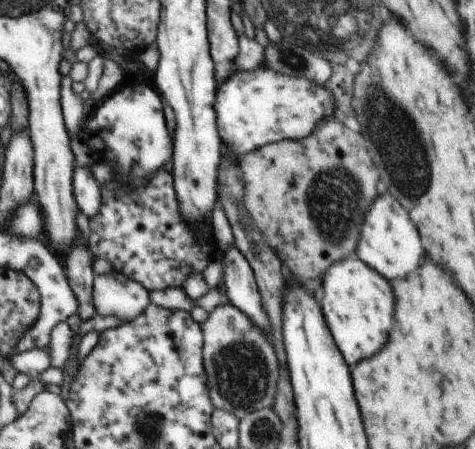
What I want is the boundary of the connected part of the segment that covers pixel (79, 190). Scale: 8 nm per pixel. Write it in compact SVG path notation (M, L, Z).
M75 166L72 174L73 194L80 212L94 218L102 206L101 188L88 166Z

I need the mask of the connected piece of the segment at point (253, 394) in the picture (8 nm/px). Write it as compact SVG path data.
M229 304L218 306L208 316L206 322L199 324L202 330L202 366L207 375L209 396L214 408L233 413L239 420L250 412L257 412L273 406L278 387L278 358L273 344L266 334L238 308Z

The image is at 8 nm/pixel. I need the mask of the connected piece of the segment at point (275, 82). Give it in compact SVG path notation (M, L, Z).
M273 69L239 71L222 85L217 84L216 128L222 147L236 158L282 140L301 140L310 136L316 124L332 115L335 100L330 90L310 80L287 76Z

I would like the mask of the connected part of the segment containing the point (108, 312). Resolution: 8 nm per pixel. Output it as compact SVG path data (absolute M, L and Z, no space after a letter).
M114 272L94 276L92 302L100 316L116 316L118 320L130 322L146 310L150 298L139 282Z

